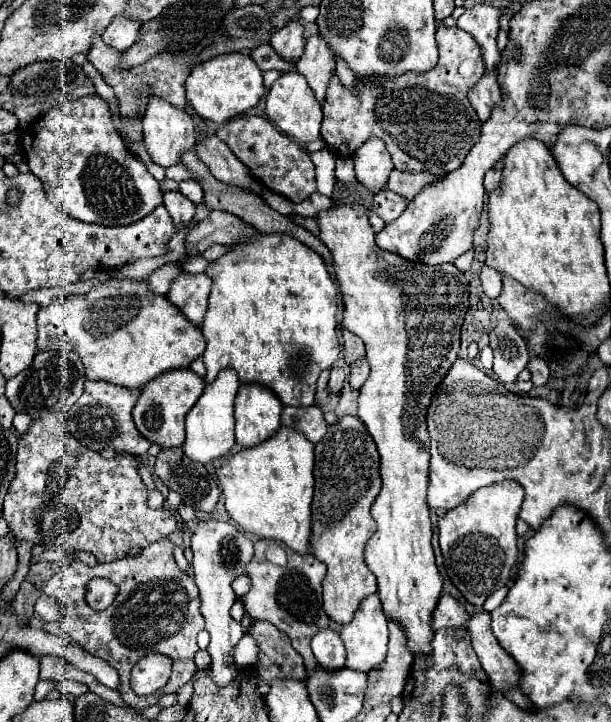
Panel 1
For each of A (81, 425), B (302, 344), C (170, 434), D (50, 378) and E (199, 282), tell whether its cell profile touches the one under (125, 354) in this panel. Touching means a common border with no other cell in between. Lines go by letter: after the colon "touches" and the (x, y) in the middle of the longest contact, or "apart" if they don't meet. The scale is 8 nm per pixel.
A: touches (112, 383)
B: touches (204, 341)
C: touches (163, 373)
D: touches (70, 351)
E: touches (182, 312)

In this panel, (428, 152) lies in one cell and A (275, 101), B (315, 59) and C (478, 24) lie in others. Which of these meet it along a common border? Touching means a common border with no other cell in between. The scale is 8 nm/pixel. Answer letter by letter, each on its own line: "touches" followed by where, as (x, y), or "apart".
A: touches (321, 120)
B: touches (327, 88)
C: touches (476, 43)

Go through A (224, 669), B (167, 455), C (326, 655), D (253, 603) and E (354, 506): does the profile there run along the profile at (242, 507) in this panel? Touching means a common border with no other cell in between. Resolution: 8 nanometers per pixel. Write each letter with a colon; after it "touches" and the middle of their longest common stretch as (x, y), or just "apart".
A: touches (242, 529)
B: touches (217, 482)
C: apart
D: touches (292, 549)
E: touches (312, 499)

